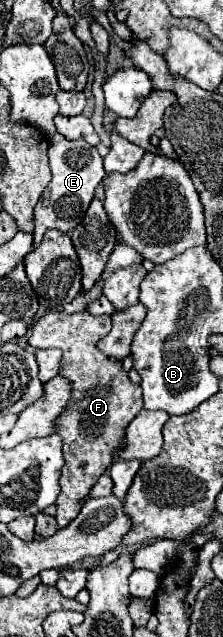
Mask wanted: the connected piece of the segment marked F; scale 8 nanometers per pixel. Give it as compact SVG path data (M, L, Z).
M88 311L46 313L30 325L28 343L34 349L58 347L62 351L60 375L72 383L70 405L56 419L56 433L62 437L64 467L60 477L60 495L56 499L56 521L66 527L82 509L80 501L88 497L102 473L110 469L114 457L126 447L126 427L142 411L142 389L128 379L118 359L104 355L96 343L110 331L110 315L94 317Z

